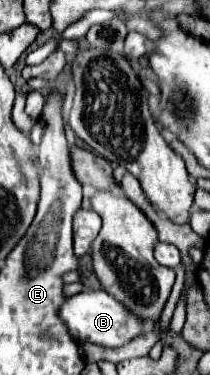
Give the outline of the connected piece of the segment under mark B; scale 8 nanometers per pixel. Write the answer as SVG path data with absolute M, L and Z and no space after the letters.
M84 290L80 294L68 296L60 306L58 316L78 344L92 342L106 348L120 348L122 344L142 334L144 328L142 320L136 322L134 316L128 316L128 312L124 312L124 308L120 308L120 304L116 304L116 300L112 300L112 296L108 296L108 292L104 290Z

